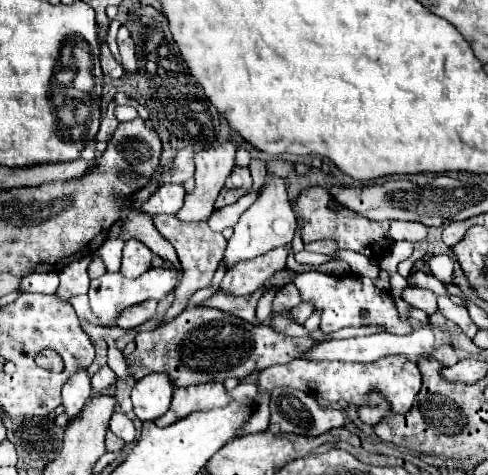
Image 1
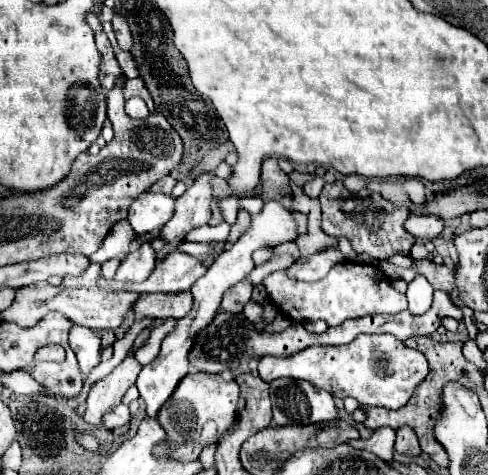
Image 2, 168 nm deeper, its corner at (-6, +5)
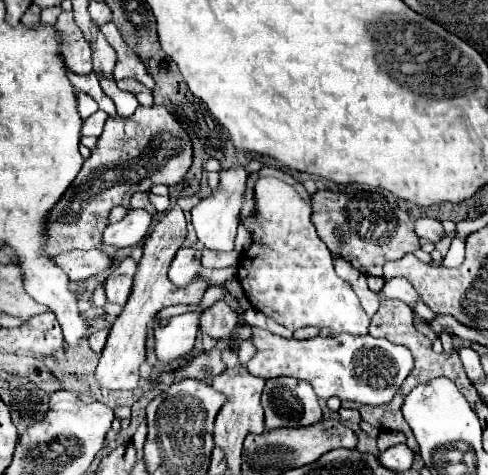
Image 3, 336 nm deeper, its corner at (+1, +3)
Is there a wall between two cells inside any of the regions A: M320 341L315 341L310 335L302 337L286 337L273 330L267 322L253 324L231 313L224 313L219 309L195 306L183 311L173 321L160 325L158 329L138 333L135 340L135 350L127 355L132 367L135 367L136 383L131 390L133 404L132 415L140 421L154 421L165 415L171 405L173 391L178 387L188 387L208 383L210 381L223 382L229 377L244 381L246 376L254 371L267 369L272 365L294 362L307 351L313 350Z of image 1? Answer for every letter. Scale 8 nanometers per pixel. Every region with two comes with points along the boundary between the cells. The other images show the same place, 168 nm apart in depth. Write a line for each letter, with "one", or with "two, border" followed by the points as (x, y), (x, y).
A: two, border (136, 380), (153, 371), (163, 370), (175, 387)

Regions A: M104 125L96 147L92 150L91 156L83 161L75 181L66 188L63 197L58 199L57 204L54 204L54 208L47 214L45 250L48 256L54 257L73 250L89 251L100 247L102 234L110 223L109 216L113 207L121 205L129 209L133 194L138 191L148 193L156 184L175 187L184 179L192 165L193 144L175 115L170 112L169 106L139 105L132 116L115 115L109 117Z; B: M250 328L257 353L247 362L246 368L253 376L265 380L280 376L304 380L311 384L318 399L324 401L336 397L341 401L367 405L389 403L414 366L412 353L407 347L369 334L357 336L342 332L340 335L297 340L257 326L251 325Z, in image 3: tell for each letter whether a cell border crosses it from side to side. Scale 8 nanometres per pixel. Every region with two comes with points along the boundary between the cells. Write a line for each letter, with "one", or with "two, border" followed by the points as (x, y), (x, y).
A: one
B: one

